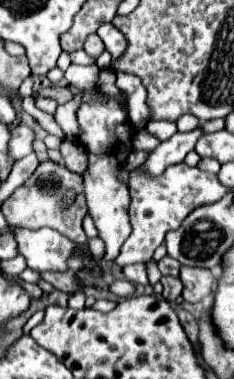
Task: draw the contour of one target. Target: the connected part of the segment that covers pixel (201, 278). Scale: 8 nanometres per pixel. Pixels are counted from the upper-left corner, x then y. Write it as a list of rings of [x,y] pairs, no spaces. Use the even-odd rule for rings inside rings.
[[[182,267],[180,269],[180,281],[184,285],[182,297],[188,303],[204,301],[216,283],[216,277],[210,269],[194,269],[194,267]]]

